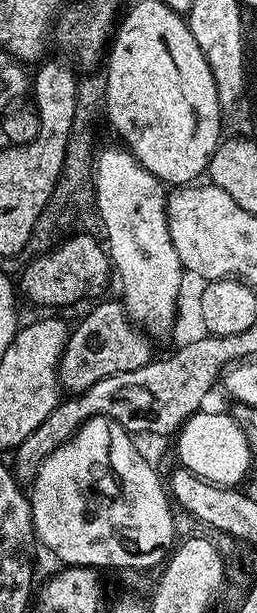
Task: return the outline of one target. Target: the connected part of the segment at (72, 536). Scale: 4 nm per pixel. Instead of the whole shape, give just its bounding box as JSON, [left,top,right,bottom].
[29,416,173,572]

